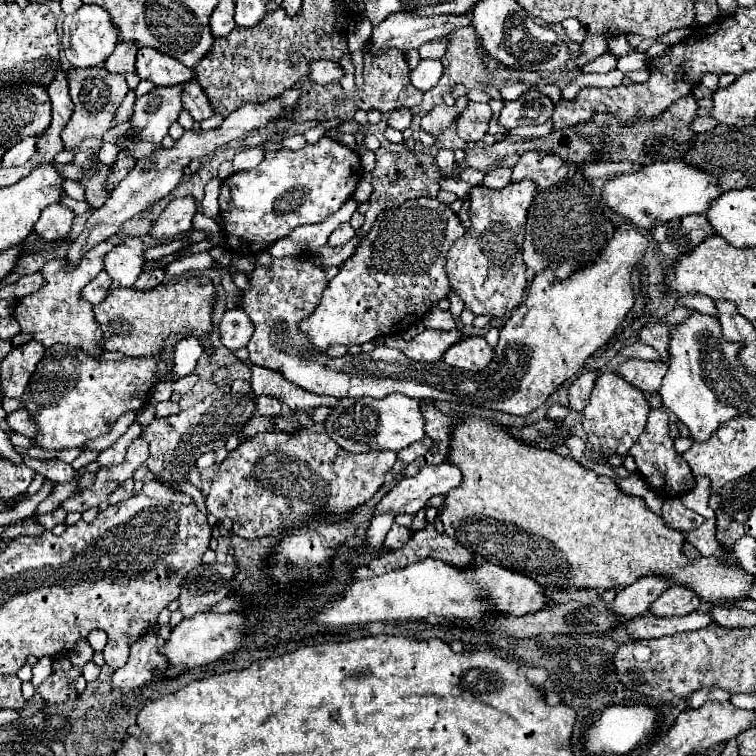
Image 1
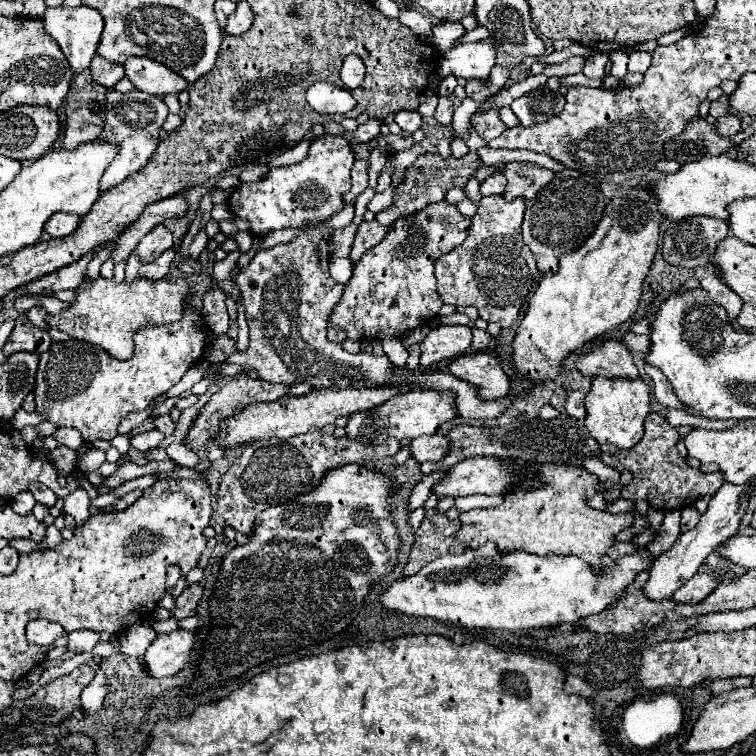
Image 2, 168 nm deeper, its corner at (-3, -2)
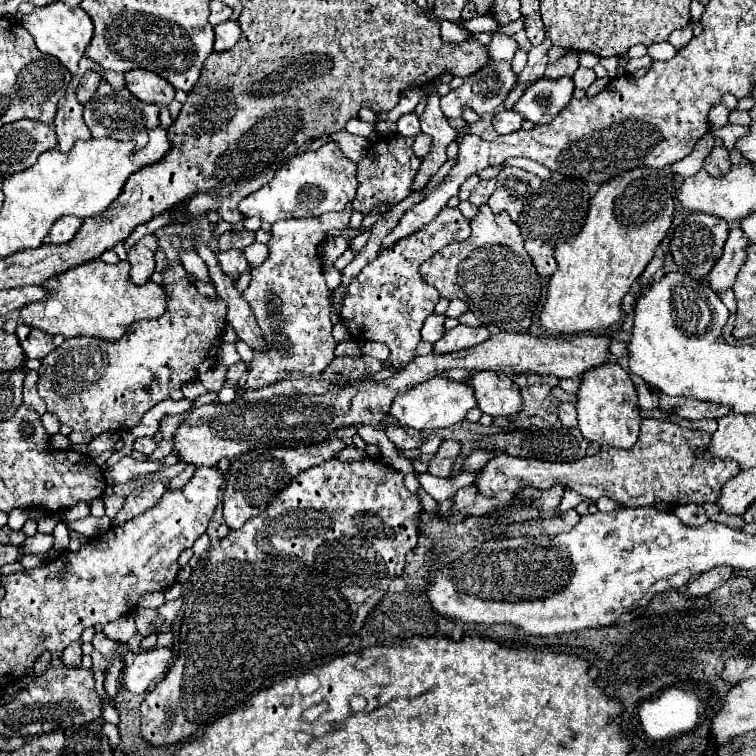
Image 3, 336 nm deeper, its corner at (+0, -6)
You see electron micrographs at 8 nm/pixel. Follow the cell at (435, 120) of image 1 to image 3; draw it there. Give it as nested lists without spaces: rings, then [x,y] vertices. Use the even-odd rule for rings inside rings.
[[[511,62],[491,64],[469,76],[461,88],[441,96],[441,112],[445,118],[459,118],[463,106],[469,104],[477,114],[493,114],[515,82],[517,76],[511,70]]]

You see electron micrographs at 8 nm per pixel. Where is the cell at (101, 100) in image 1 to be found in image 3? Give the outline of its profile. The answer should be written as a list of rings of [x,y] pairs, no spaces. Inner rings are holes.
[[[73,76],[65,96],[59,100],[57,116],[55,116],[55,134],[57,146],[61,152],[69,152],[77,140],[91,138],[91,132],[83,120],[83,104],[77,100],[77,84],[81,76]]]

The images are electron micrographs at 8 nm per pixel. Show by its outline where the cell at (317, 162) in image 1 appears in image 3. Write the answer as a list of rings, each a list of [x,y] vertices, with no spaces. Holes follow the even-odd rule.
[[[327,142],[315,152],[303,152],[285,162],[269,184],[241,200],[239,210],[243,216],[259,216],[269,224],[287,218],[309,218],[333,210],[343,210],[345,204],[351,202],[355,196],[355,174],[357,166],[337,148],[337,144]]]

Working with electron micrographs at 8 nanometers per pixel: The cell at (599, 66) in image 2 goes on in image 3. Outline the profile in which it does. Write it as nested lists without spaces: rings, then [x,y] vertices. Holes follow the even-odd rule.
[[[577,68],[577,72],[573,74],[575,86],[577,86],[577,88],[583,88],[583,90],[585,90],[595,78],[597,78],[595,72],[593,72],[593,70],[587,70],[587,68]]]

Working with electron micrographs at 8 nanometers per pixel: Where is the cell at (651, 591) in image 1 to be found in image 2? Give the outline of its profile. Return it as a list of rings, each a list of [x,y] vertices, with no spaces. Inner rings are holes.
[[[752,480],[746,482],[746,484],[724,482],[722,488],[712,496],[712,500],[708,504],[708,510],[702,514],[696,528],[690,530],[690,532],[682,532],[678,536],[678,540],[674,542],[674,546],[654,562],[654,566],[650,568],[650,580],[646,584],[646,596],[652,596],[652,600],[672,598],[672,594],[698,572],[704,558],[718,544],[722,544],[724,540],[732,538],[738,532],[738,524],[740,524],[742,516],[746,514],[750,494],[752,494]]]

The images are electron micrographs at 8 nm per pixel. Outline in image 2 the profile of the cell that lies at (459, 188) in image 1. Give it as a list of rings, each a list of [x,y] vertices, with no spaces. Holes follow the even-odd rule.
[[[494,174],[490,178],[486,178],[480,186],[480,194],[482,196],[492,196],[492,194],[502,194],[506,188],[506,180],[502,174]]]

